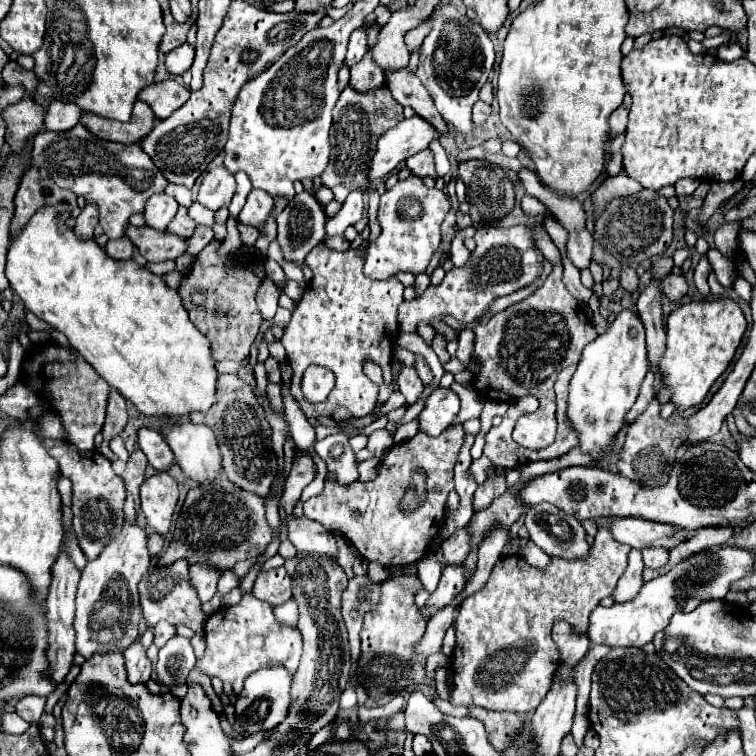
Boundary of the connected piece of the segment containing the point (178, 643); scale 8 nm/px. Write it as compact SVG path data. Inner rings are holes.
M174 636L158 654L156 676L160 684L186 684L190 670L194 668L196 656L188 638Z

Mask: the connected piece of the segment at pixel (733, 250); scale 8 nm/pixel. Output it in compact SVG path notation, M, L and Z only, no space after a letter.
M738 222L720 226L714 234L714 242L716 242L716 250L720 250L726 258L736 258L738 256Z

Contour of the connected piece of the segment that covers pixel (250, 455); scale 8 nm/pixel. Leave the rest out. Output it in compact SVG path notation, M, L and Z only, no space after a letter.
M236 374L220 375L214 408L210 408L210 412L206 414L192 412L190 420L196 424L202 422L214 430L218 438L218 448L222 452L222 468L226 470L230 482L262 498L270 492L274 478L278 474L278 458L270 448L270 424L252 388L242 378L238 378Z

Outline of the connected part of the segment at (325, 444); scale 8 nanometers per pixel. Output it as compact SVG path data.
M342 432L330 434L324 440L316 442L314 450L326 462L328 472L332 472L340 484L350 484L358 480L354 452L350 448L350 436Z

